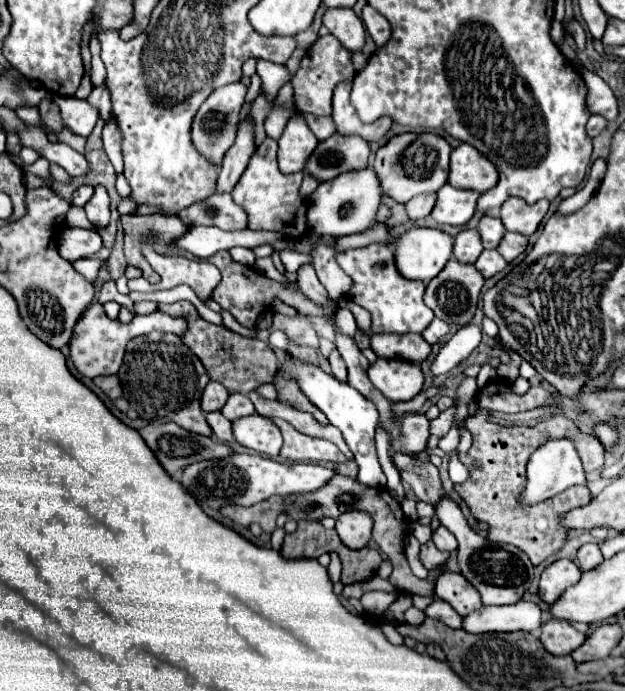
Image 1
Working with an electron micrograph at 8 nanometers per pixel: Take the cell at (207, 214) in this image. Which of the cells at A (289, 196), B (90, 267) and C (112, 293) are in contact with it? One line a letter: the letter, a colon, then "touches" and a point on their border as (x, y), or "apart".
A: touches (241, 208)
B: apart
C: apart

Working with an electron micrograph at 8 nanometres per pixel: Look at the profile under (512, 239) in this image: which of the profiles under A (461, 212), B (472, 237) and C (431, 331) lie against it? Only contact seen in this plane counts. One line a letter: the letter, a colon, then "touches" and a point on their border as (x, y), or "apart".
A: apart
B: apart
C: apart

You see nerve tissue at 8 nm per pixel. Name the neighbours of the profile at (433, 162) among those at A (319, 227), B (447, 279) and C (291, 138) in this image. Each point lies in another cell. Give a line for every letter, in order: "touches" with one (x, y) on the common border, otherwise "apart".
A: touches (378, 177)
B: apart
C: apart

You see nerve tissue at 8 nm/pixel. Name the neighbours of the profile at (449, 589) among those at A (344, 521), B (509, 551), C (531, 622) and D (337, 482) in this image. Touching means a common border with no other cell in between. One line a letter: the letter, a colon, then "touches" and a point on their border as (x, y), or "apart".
A: apart
B: touches (473, 586)
C: touches (473, 611)
D: touches (435, 581)

